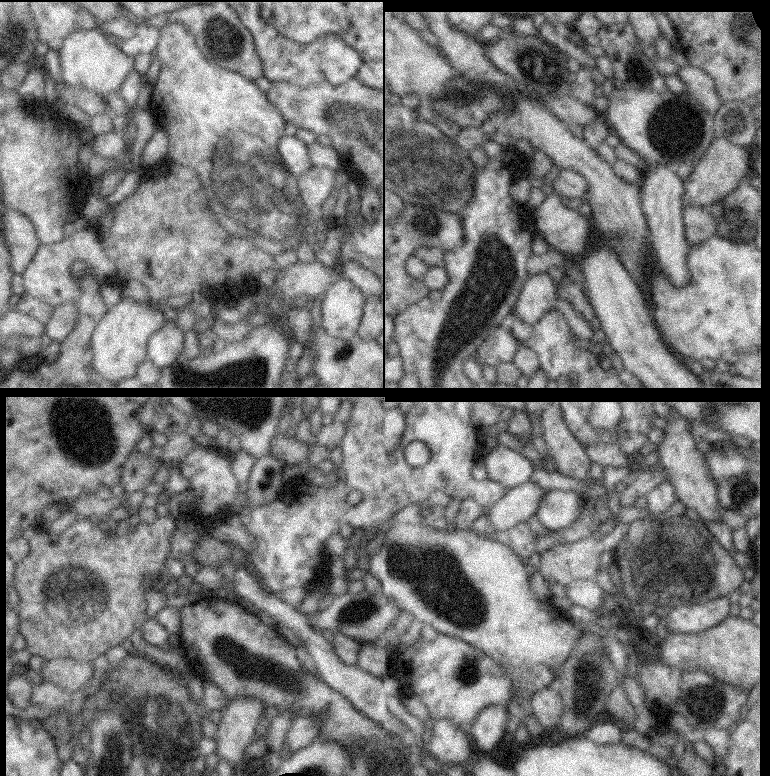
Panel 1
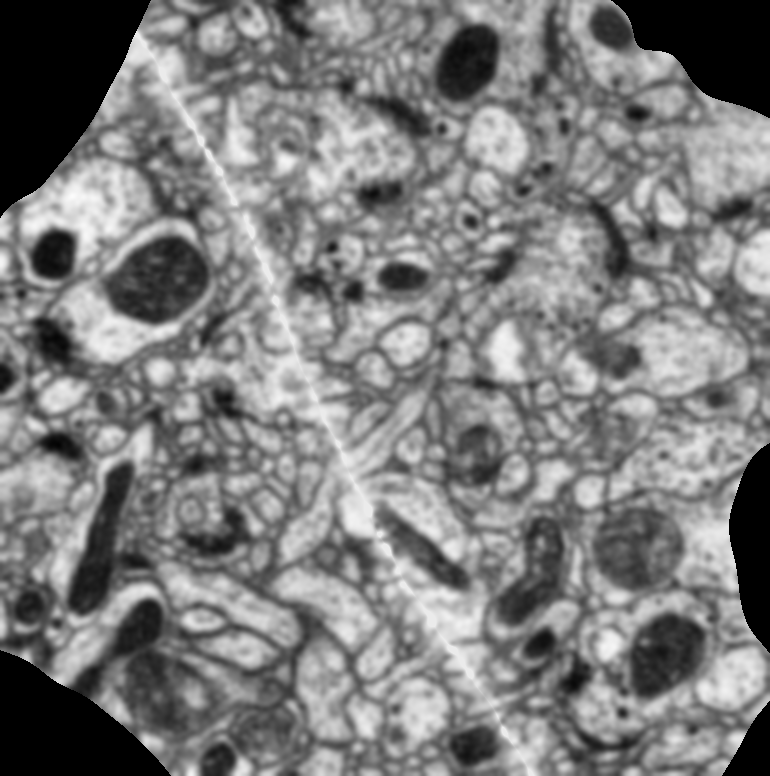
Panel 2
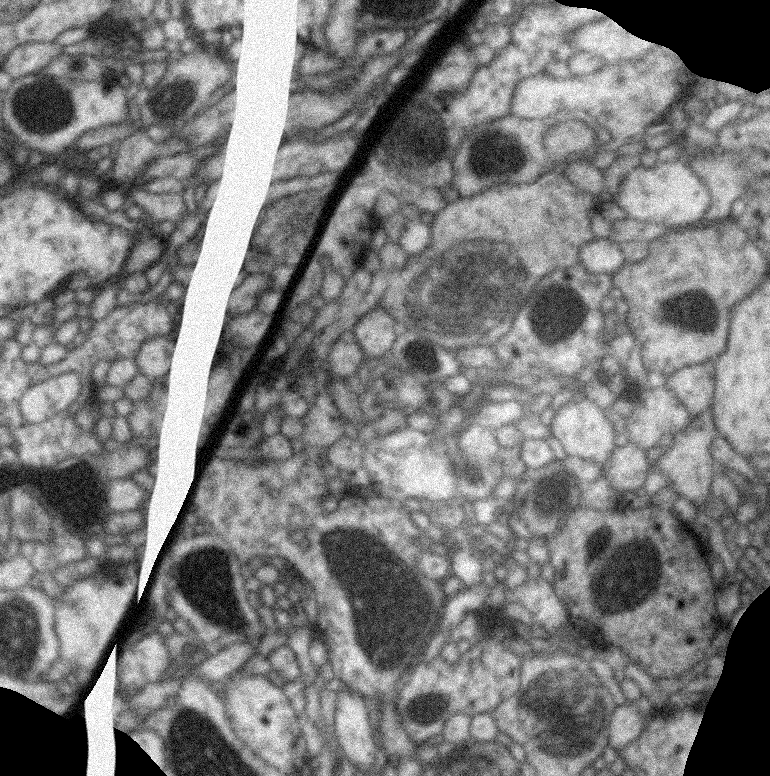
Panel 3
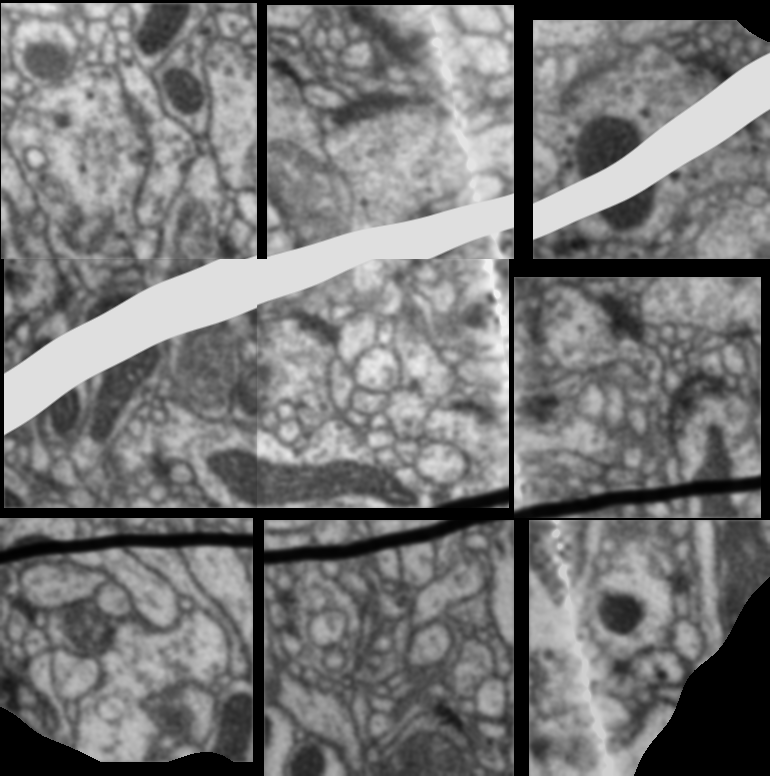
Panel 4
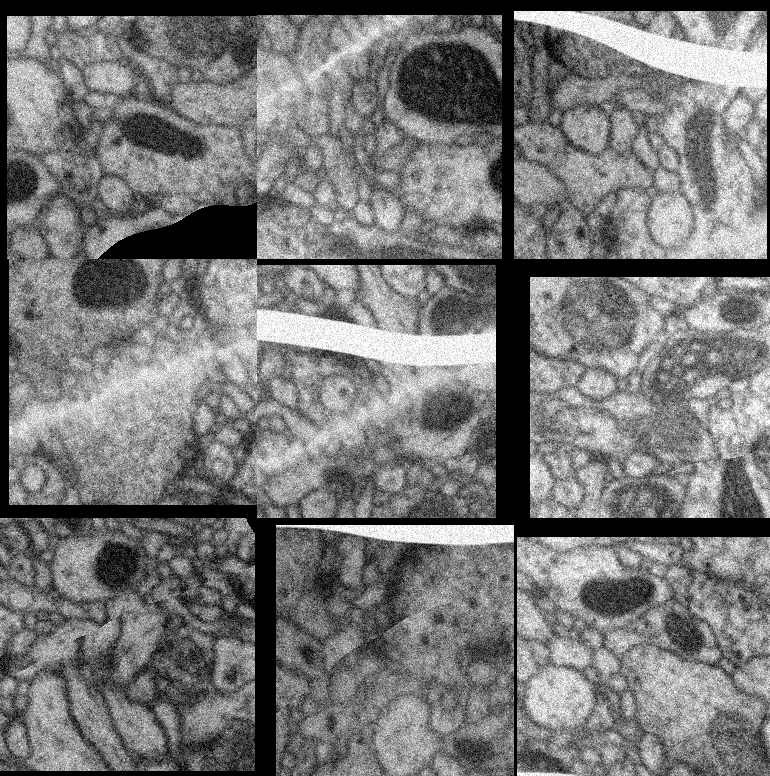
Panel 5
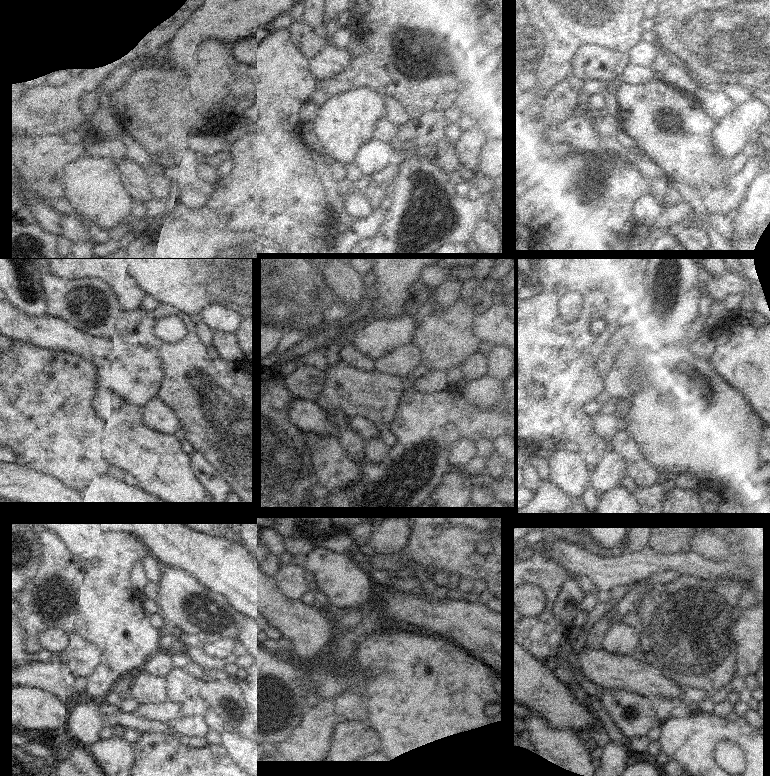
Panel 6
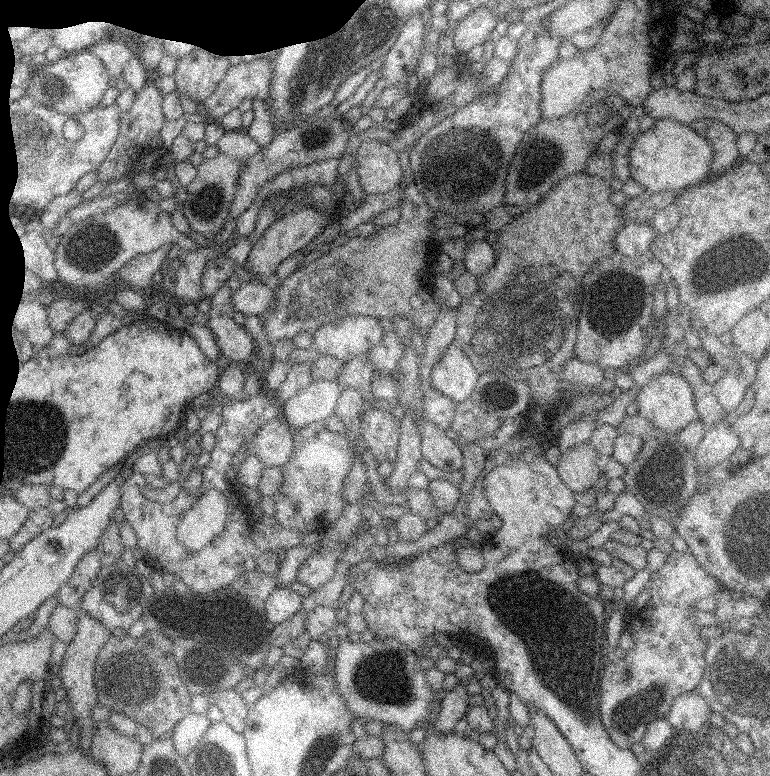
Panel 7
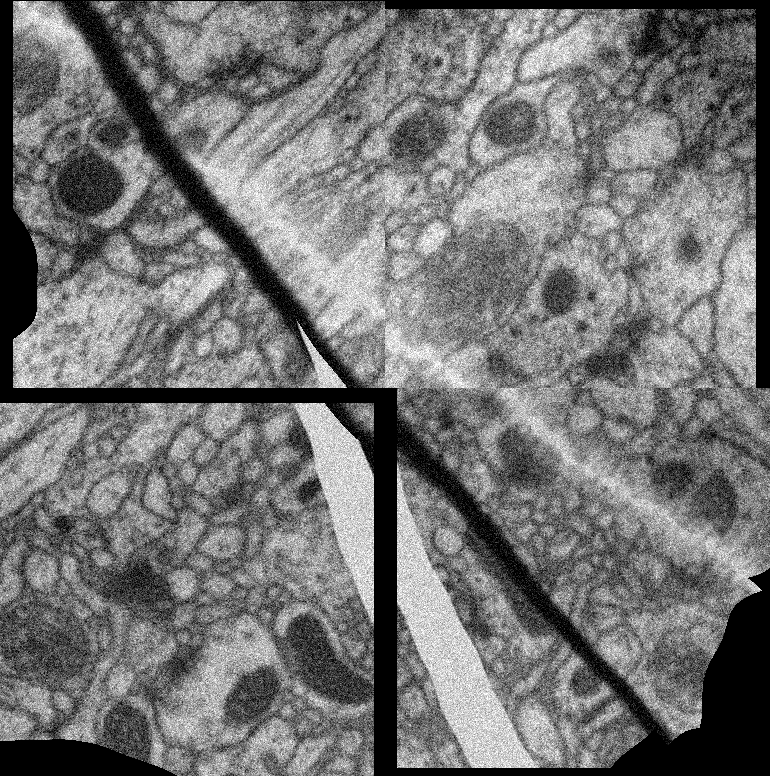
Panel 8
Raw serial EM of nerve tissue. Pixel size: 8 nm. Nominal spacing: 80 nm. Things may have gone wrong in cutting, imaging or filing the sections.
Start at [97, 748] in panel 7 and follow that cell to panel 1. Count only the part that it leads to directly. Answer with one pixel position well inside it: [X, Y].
[696, 619]

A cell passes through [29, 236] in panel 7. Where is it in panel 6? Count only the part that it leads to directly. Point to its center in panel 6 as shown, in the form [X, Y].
[305, 749]

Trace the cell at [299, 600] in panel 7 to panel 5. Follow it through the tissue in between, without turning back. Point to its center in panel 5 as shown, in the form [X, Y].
[318, 507]

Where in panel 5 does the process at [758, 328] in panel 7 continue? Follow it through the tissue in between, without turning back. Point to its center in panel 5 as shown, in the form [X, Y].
[297, 651]

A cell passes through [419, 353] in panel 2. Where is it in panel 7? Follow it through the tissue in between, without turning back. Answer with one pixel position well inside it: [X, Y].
[454, 374]

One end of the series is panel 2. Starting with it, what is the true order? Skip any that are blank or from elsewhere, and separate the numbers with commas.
2, 5, 4, 1, 6, 8, 3, 7

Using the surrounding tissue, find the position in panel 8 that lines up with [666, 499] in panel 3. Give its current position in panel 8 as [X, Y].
[717, 427]

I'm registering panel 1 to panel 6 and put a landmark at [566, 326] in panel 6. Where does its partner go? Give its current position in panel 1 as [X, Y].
[378, 492]

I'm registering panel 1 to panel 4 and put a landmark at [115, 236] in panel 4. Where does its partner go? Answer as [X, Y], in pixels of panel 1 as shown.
[377, 46]

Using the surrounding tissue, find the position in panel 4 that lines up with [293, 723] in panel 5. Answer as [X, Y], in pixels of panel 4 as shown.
[541, 52]

